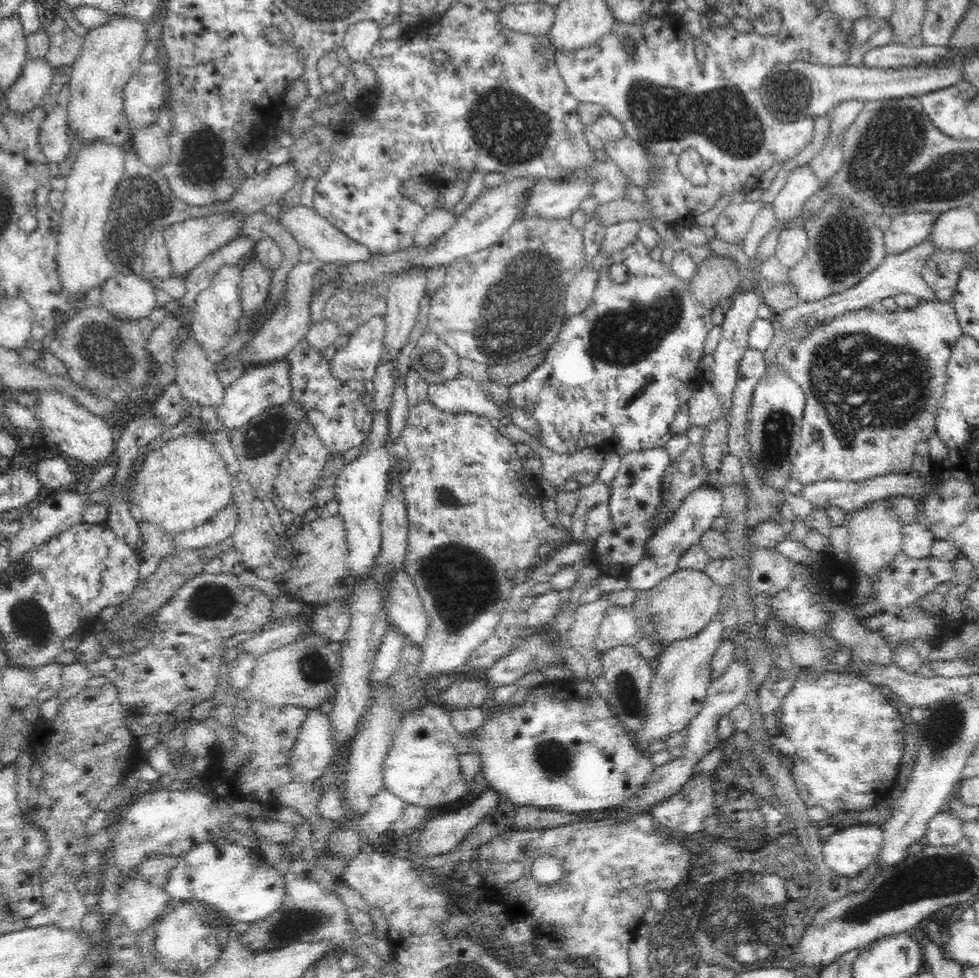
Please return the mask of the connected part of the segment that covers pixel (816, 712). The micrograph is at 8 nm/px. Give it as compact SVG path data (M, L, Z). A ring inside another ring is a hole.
M796 669L795 675L792 690L785 692L785 697L782 699L782 704L780 704L782 716L779 720L779 727L781 734L795 746L795 751L792 754L787 754L786 758L792 761L791 776L806 807L822 807L828 814L834 814L841 810L861 812L872 808L875 809L882 800L889 800L890 793L895 787L894 784L896 784L900 759L904 754L904 744L902 743L904 740L904 733L902 732L904 724L897 705L888 702L888 698L878 690L876 685L853 673L838 673L834 671L812 673L812 671Z

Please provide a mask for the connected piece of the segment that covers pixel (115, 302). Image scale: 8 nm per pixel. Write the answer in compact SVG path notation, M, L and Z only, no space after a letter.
M135 273L112 275L102 284L101 305L115 318L138 322L156 308L157 284Z

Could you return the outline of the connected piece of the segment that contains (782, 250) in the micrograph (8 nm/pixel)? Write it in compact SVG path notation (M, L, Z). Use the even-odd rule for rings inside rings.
M787 228L781 231L775 248L775 255L788 268L794 268L806 254L808 236L805 228Z

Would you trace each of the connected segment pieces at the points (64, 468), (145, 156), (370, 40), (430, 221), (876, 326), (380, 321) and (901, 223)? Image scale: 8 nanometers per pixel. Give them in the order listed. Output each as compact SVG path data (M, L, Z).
M63 455L59 458L46 458L28 470L40 480L46 490L70 488L76 482L76 470Z
M157 122L138 129L138 132L131 136L129 145L142 163L154 170L168 160L170 143Z
M372 20L356 22L346 29L342 46L352 61L362 64L381 38L380 33L381 26Z
M436 208L421 220L414 235L413 246L424 248L434 244L443 234L446 234L457 218L452 215L451 209Z
M922 300L916 307L899 308L896 312L879 306L847 312L842 317L832 320L831 324L817 327L803 340L794 341L787 339L776 356L776 362L779 363L779 366L790 376L791 380L794 380L806 394L806 405L801 426L801 445L794 460L793 478L798 480L802 485L805 485L828 479L858 483L866 479L886 476L886 474L913 474L911 470L913 464L912 455L915 452L916 443L927 441L932 434L937 432L936 414L938 414L938 406L945 392L947 363L951 358L952 350L962 336L963 329L958 321L952 302Z
M375 317L360 326L348 344L337 350L330 360L332 376L338 380L373 380L382 358L386 336L386 318Z
M901 212L893 216L884 231L886 254L900 254L929 236L938 216L933 212Z

